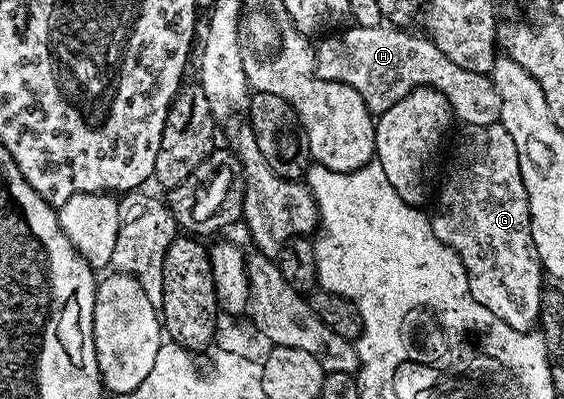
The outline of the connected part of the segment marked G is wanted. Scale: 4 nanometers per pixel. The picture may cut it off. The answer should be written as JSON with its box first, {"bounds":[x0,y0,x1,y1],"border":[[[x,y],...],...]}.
{"bounds":[430,122,544,331],"border":[[[501,122],[476,126],[471,124],[461,129],[462,137],[454,148],[446,181],[438,192],[438,205],[430,216],[430,225],[440,242],[454,251],[464,266],[470,280],[470,292],[496,318],[508,322],[514,330],[531,331],[538,324],[540,298],[544,291],[544,269],[536,254],[530,229],[528,194],[524,190],[524,178],[520,174],[520,158],[512,134],[504,130]]]}

